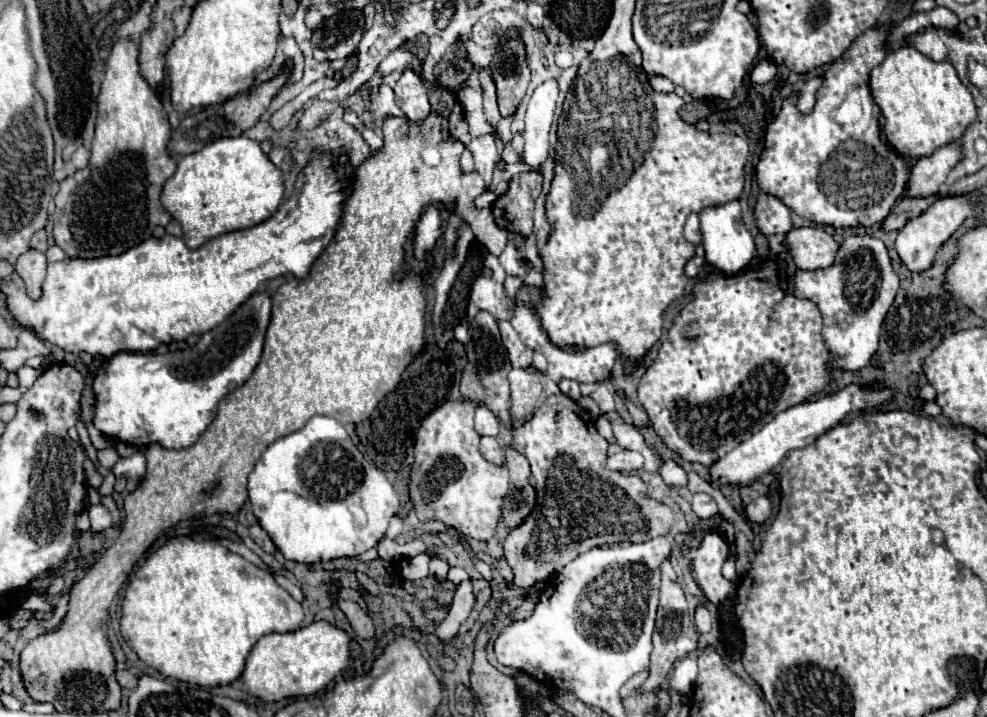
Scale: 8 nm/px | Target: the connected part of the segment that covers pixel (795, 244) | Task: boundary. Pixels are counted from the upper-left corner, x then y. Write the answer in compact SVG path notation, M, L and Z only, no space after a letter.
M793 228L787 232L783 244L801 270L827 268L833 264L837 252L837 242L825 228Z

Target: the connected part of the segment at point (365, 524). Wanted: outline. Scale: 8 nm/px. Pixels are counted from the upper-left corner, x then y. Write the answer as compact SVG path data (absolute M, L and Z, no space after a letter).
M313 416L305 428L269 444L249 474L247 490L261 528L287 560L299 564L353 558L367 552L385 536L389 520L399 508L399 498L383 470L371 464L351 442L343 424L329 416Z

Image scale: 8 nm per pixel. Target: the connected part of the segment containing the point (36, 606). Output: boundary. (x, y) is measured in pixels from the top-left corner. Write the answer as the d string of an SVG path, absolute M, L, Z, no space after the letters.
M31 593L29 598L25 597L21 603L20 607L24 609L29 608L29 610L55 610L55 606L53 604L47 604L38 594Z

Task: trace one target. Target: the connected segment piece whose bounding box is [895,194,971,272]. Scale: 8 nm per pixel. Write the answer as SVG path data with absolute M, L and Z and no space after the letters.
M961 194L961 196L943 196L943 198L935 200L925 212L921 212L921 216L907 220L907 224L899 230L899 236L897 236L897 242L895 242L895 250L897 250L899 258L903 260L903 264L911 272L927 270L933 262L935 252L941 248L941 244L945 240L949 240L949 236L963 224L963 220L969 214L971 214L969 194Z

